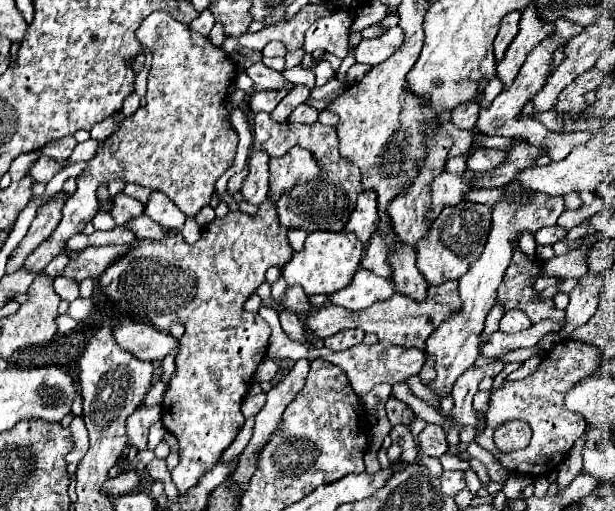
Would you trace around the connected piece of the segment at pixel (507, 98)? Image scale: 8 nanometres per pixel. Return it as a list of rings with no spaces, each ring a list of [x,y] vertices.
[[[564,18],[556,20],[554,26],[556,26],[556,32],[554,32],[550,38],[542,40],[542,42],[534,48],[532,54],[528,54],[528,58],[526,58],[524,66],[520,68],[520,72],[518,72],[516,80],[512,82],[512,86],[508,86],[506,90],[502,90],[502,92],[492,100],[492,104],[490,104],[488,108],[482,108],[482,110],[478,112],[478,120],[476,120],[476,126],[474,126],[474,128],[480,130],[482,134],[490,134],[490,136],[506,136],[506,138],[516,136],[516,138],[526,138],[526,140],[530,140],[530,142],[536,144],[536,146],[548,148],[548,156],[550,156],[552,160],[564,160],[564,158],[572,152],[574,146],[584,144],[586,140],[592,138],[592,134],[590,134],[590,132],[574,132],[574,134],[550,132],[550,130],[548,130],[542,122],[538,122],[536,118],[530,118],[530,116],[524,116],[524,114],[522,114],[522,106],[524,106],[528,100],[532,100],[532,98],[542,90],[542,86],[546,84],[548,72],[550,72],[550,70],[548,70],[548,64],[550,64],[550,60],[552,60],[552,52],[554,52],[558,46],[564,46],[568,38],[572,38],[572,36],[576,36],[576,34],[582,32],[582,26],[580,26],[580,24],[572,24],[570,20],[564,20]]]

